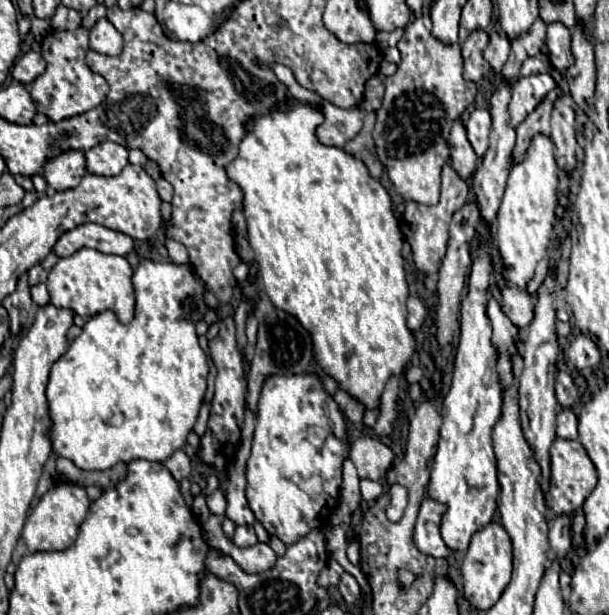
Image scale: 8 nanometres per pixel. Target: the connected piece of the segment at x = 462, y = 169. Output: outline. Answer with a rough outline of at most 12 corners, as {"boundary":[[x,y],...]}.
{"boundary":[[462,116],[450,130],[450,160],[466,180],[478,166]]}

